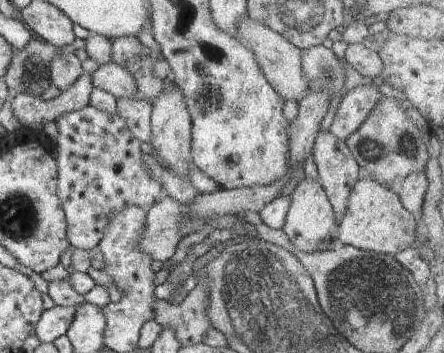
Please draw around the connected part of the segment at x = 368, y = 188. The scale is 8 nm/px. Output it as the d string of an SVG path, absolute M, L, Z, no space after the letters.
M362 175L350 189L344 214L337 223L334 238L338 243L362 249L363 252L394 256L402 249L414 246L415 228L413 215L401 206L397 195L369 176Z

